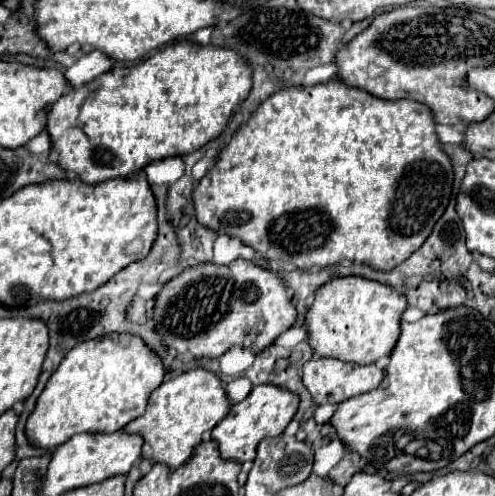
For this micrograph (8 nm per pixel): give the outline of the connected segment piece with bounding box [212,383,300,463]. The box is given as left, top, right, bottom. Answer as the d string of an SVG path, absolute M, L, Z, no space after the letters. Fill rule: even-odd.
M272 383L254 387L250 395L242 403L236 403L232 411L212 431L212 439L218 441L222 457L236 459L240 463L252 461L256 457L256 447L264 437L278 437L286 429L286 425L298 411L298 401L298 395Z

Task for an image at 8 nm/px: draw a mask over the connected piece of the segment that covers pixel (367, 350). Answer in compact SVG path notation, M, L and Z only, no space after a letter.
M350 275L342 279L332 279L316 291L316 299L306 315L306 329L310 333L310 345L318 355L330 355L336 359L346 359L352 363L376 363L380 357L388 357L394 343L400 337L400 317L406 311L406 295L390 285Z

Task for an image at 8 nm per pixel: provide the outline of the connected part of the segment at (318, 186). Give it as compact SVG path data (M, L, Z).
M328 81L320 85L302 85L302 87L288 87L270 95L254 113L252 117L234 133L232 141L220 151L218 163L208 175L196 185L194 189L194 209L196 219L208 229L218 233L228 233L252 249L264 253L268 259L290 261L298 269L308 267L328 267L340 261L364 261L376 269L394 269L402 261L406 261L414 251L422 247L422 243L432 233L432 227L442 217L450 203L452 195L452 181L454 181L454 167L452 159L442 151L438 135L434 131L434 115L430 107L406 99L406 101L384 101L380 97L370 95L364 89L350 87L342 81Z

